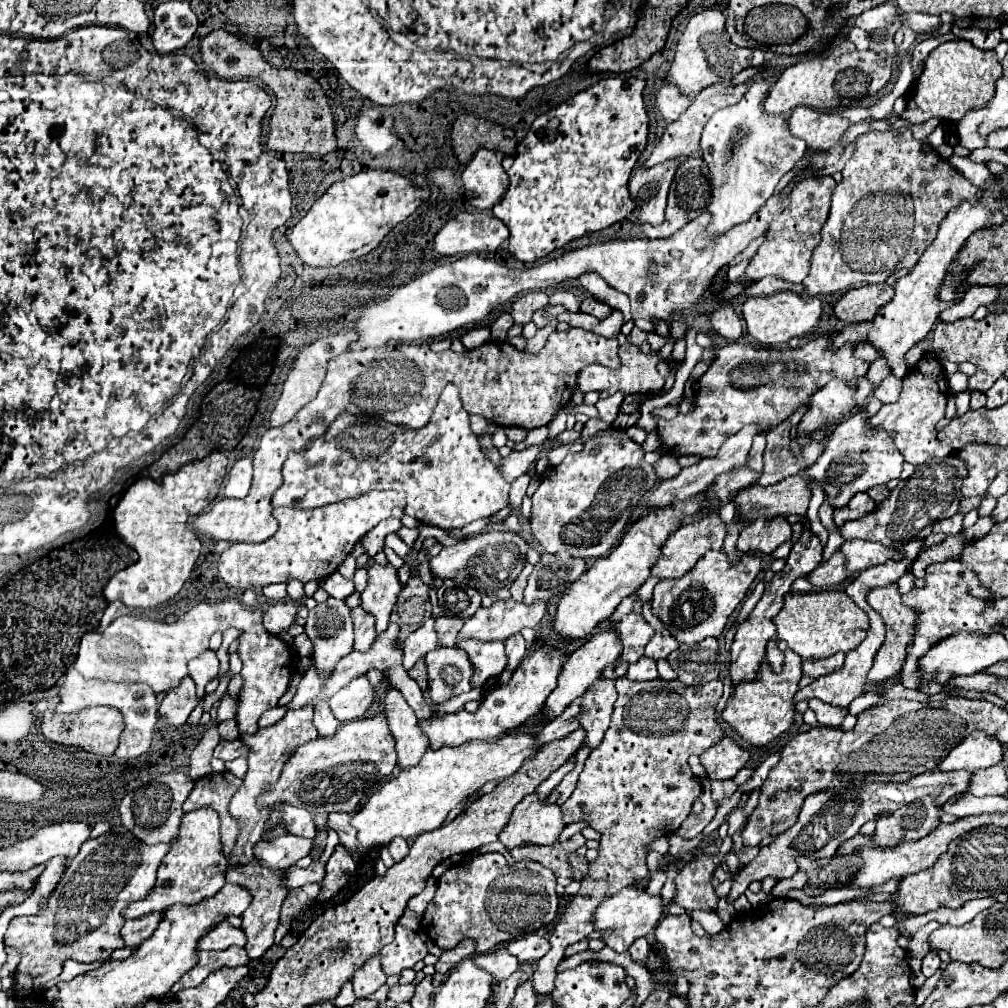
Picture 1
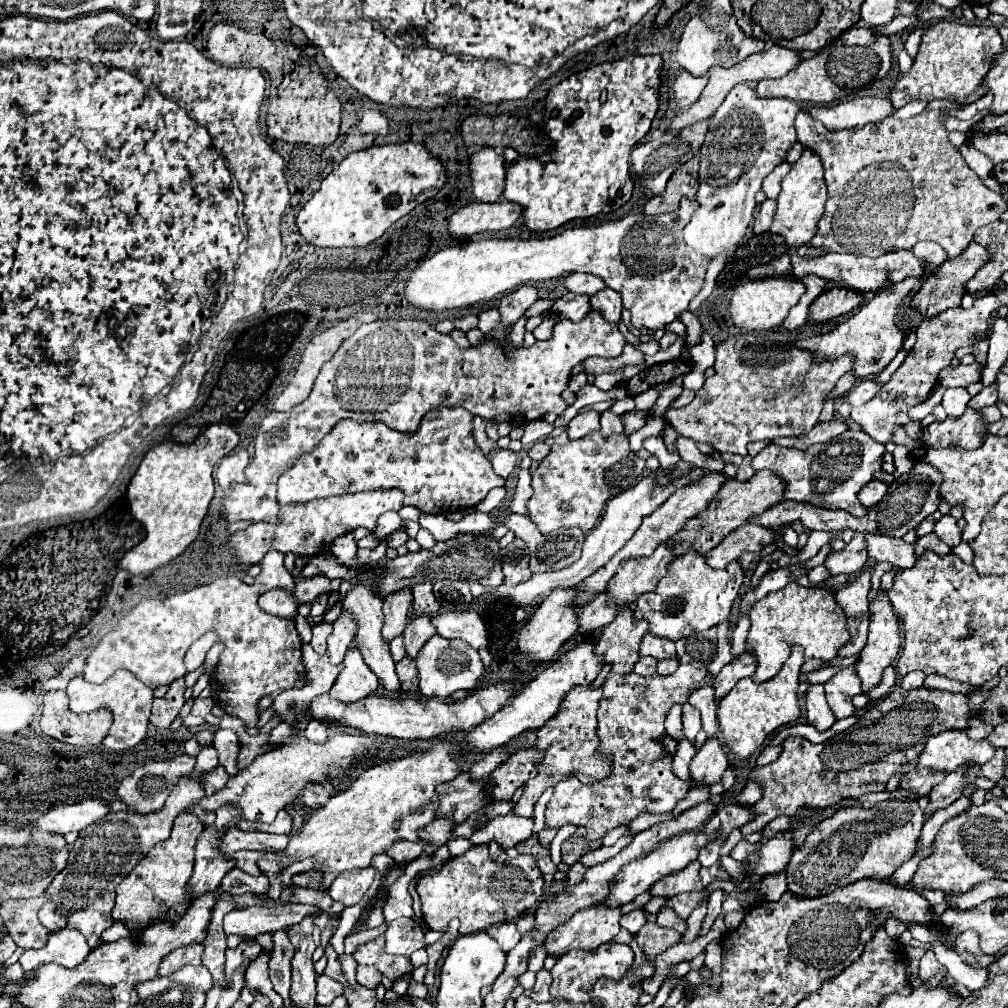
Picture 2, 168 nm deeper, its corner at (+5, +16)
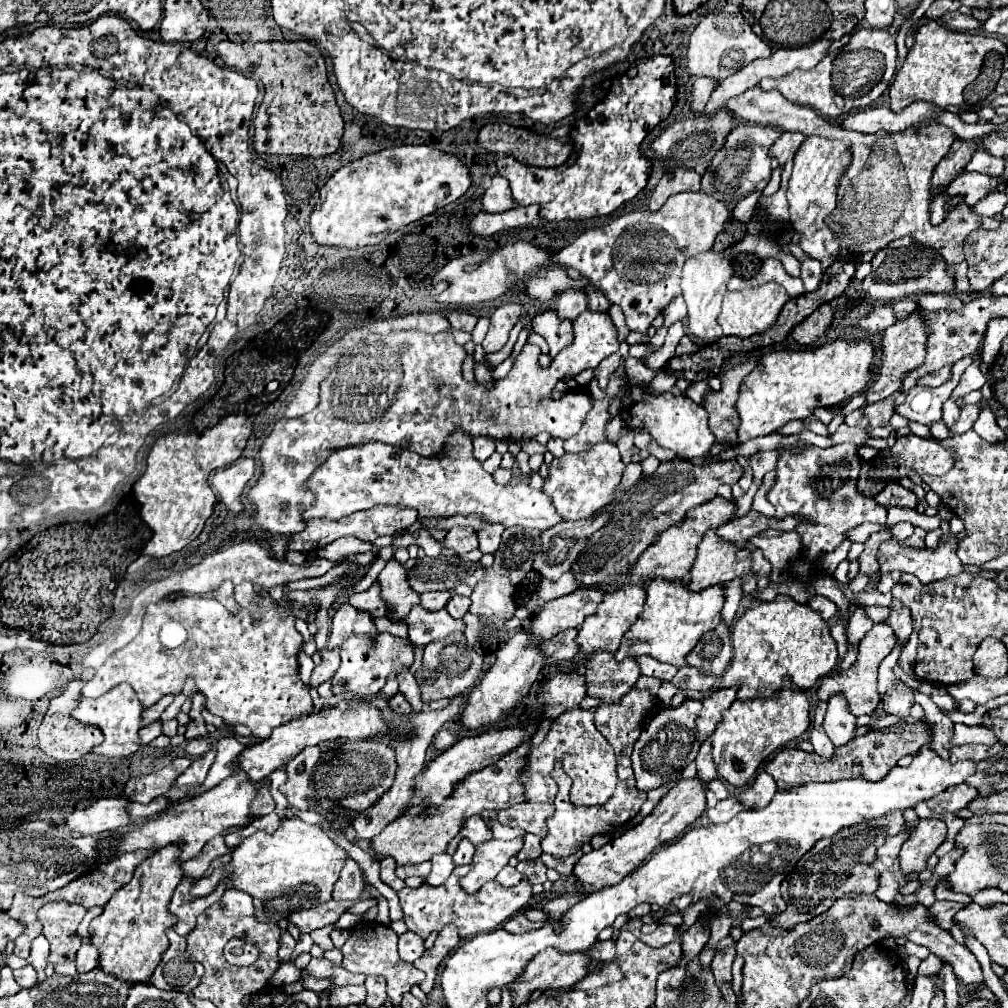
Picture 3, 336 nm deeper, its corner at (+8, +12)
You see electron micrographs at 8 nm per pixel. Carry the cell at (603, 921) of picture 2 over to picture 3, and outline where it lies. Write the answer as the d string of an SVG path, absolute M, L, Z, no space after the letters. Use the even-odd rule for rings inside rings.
M546 948L540 956L534 956L522 974L522 980L514 986L514 1006L526 1004L534 990L572 988L572 984L588 974L586 970L592 964L590 950L592 948L588 948L588 952L564 954L556 952L556 948Z

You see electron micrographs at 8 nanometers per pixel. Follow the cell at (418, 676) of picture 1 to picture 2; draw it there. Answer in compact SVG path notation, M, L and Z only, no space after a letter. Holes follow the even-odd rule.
M403 658L397 664L397 676L399 676L403 692L415 692L417 690L417 666L413 660Z

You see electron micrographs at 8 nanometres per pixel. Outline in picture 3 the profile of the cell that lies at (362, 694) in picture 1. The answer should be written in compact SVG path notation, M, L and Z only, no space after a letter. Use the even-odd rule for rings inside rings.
M384 634L384 638L378 636L376 642L378 644L370 644L368 636L350 636L344 642L344 646L340 646L342 664L332 678L332 692L334 694L350 692L354 696L374 696L386 684L388 674L394 674L394 672L398 674L402 668L412 666L414 656L412 656L412 650L410 650L406 638Z

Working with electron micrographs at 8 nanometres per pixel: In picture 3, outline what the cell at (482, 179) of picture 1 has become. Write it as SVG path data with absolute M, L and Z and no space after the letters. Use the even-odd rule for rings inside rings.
M500 174L492 176L490 188L482 196L482 206L486 212L494 212L494 214L516 208L516 202L508 188L508 180L504 180L504 176L500 176Z

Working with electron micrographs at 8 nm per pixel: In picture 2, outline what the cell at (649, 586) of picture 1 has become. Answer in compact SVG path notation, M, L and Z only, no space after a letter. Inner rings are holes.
M633 610L619 612L617 618L603 628L595 644L595 652L603 656L605 664L609 664L613 672L621 676L631 674L639 662L639 644L645 634L647 624L635 624Z

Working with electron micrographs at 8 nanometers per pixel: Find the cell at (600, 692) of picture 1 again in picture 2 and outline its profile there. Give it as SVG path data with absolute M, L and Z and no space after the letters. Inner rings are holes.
M579 686L569 692L557 712L555 718L551 718L543 728L537 730L537 744L535 748L543 752L543 758L537 762L537 776L527 780L523 786L523 794L514 805L515 816L533 818L533 808L539 800L539 796L549 788L555 786L559 780L567 778L569 772L575 772L575 776L583 784L595 784L599 780L605 780L611 774L611 756L599 752L599 736L597 736L597 708L601 700L601 688L593 686Z

